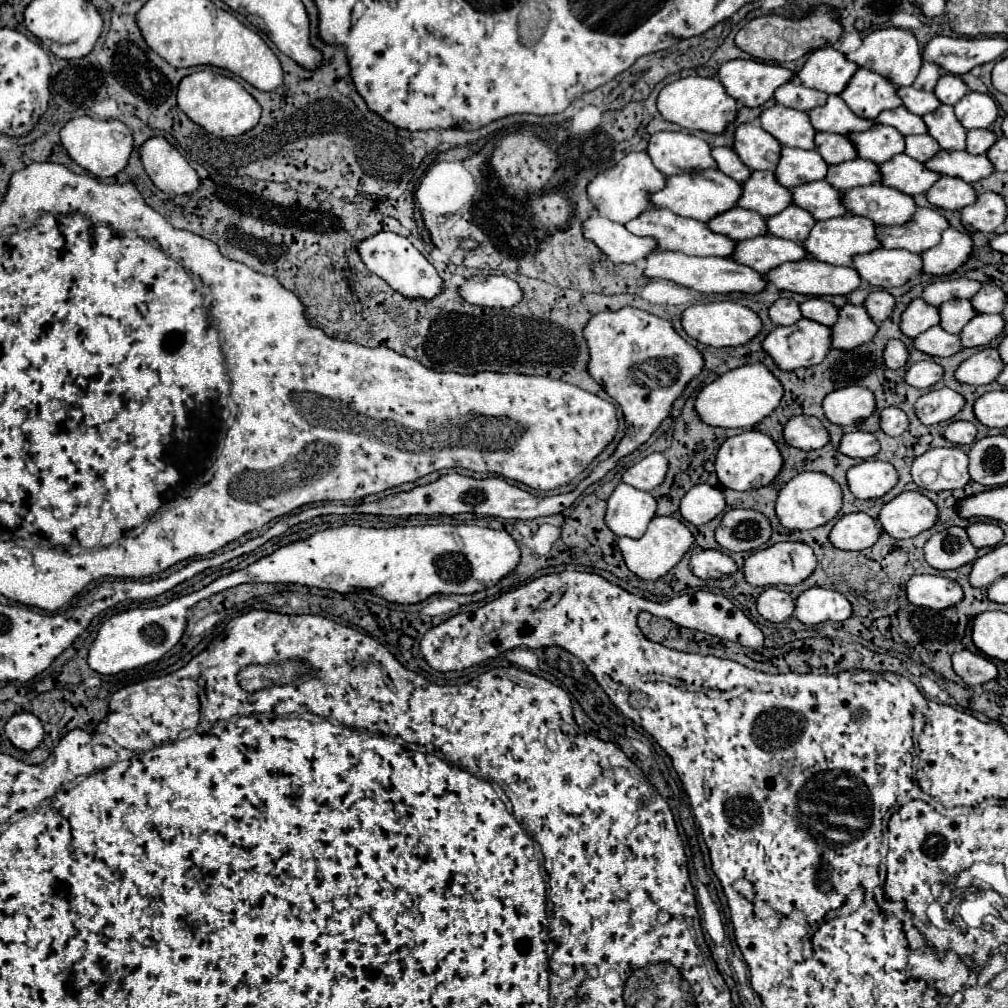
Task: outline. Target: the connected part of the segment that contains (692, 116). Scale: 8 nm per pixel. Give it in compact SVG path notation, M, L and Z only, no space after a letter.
M686 76L686 78L680 78L662 88L662 92L658 96L658 112L664 116L664 120L674 122L686 130L724 134L728 124L732 124L736 120L738 102L726 94L726 90L718 78Z

